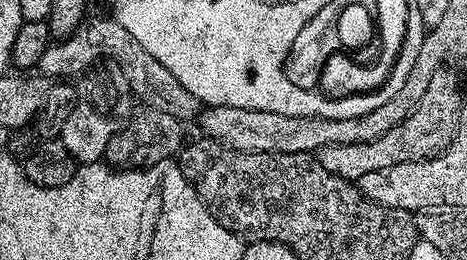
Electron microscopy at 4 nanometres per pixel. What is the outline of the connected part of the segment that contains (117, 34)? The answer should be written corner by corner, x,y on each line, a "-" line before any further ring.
113,17
83,19
69,37
51,42
50,47
44,49
44,57
40,57
36,71
51,81
58,81
70,77
66,75
81,76
103,60
110,60
120,67
133,98
139,104
172,113
172,117
183,121
199,118
198,98
188,93
188,89
184,89
184,85
180,85
180,81
176,81
176,77
172,77
172,73
168,73
168,69
164,69
164,65
160,65
160,61
156,61
156,57
152,57
152,53
148,53
148,49
144,49
144,45
140,45
140,41
136,41
136,37
132,37
132,33
128,33
128,29

